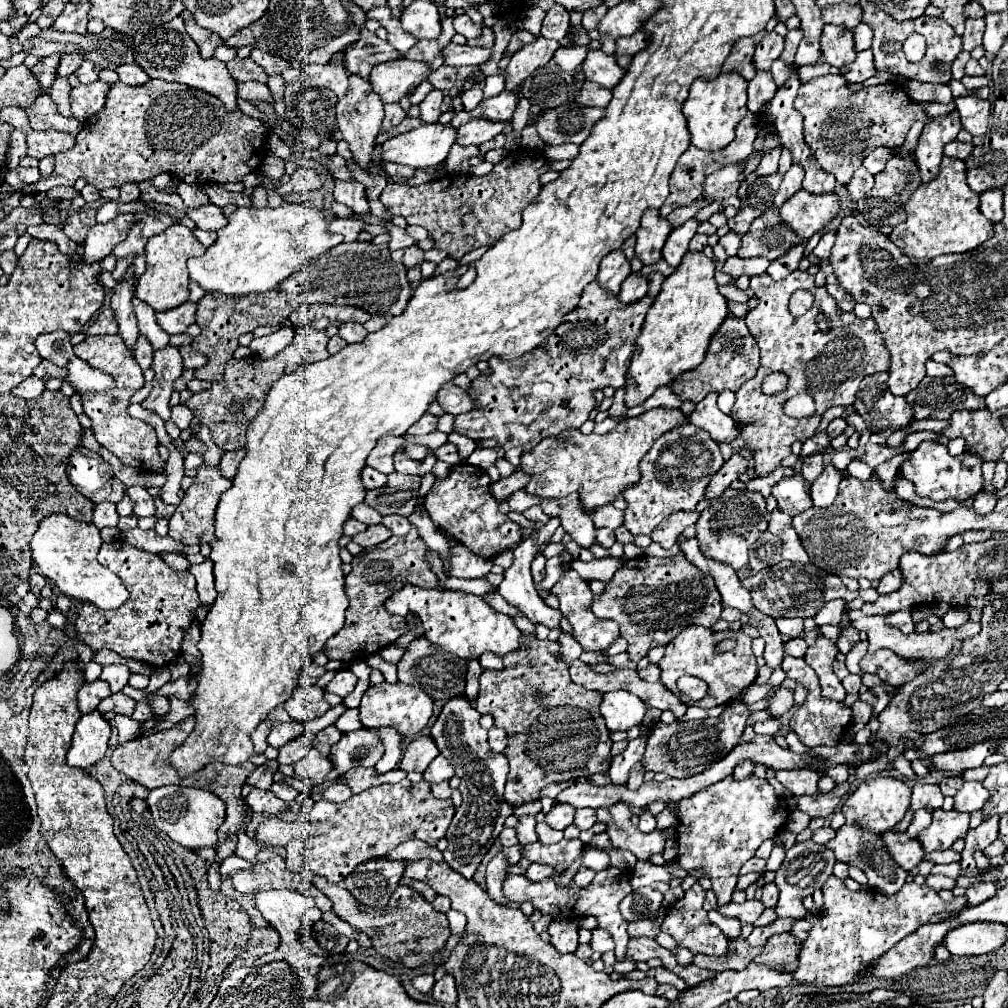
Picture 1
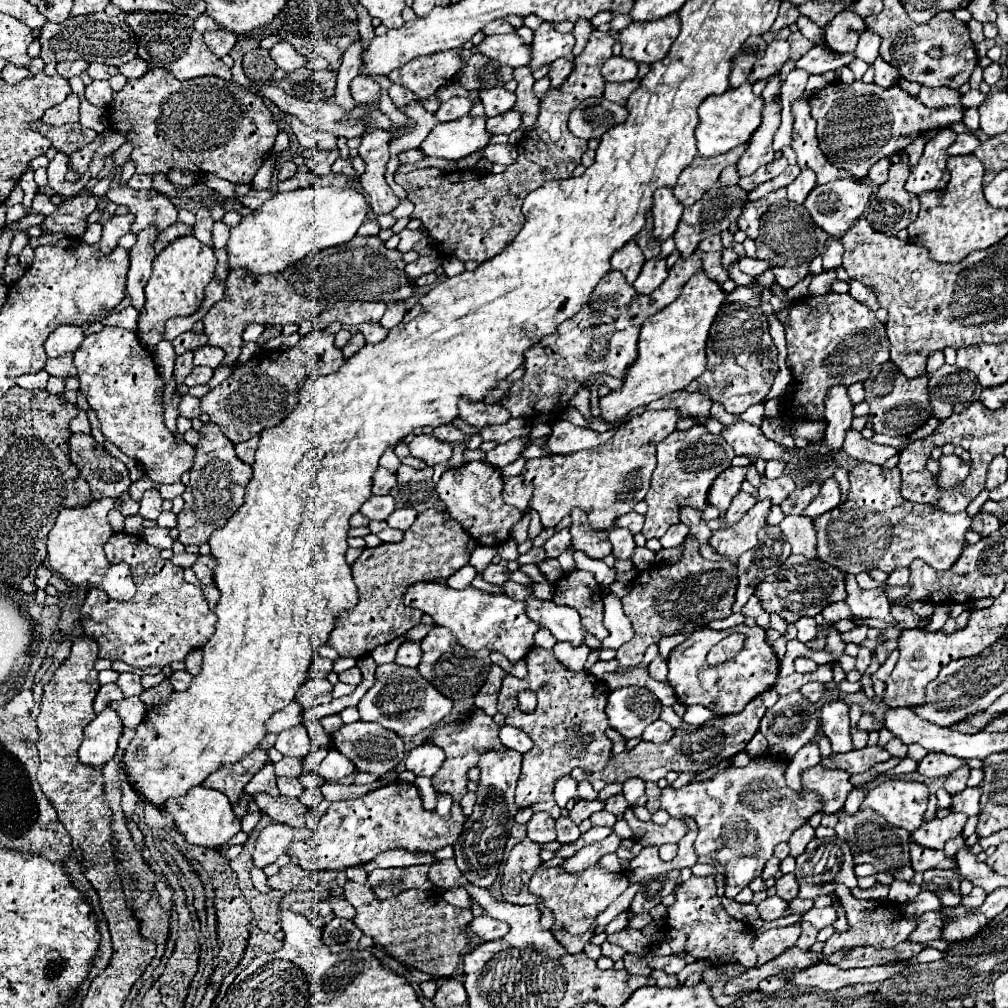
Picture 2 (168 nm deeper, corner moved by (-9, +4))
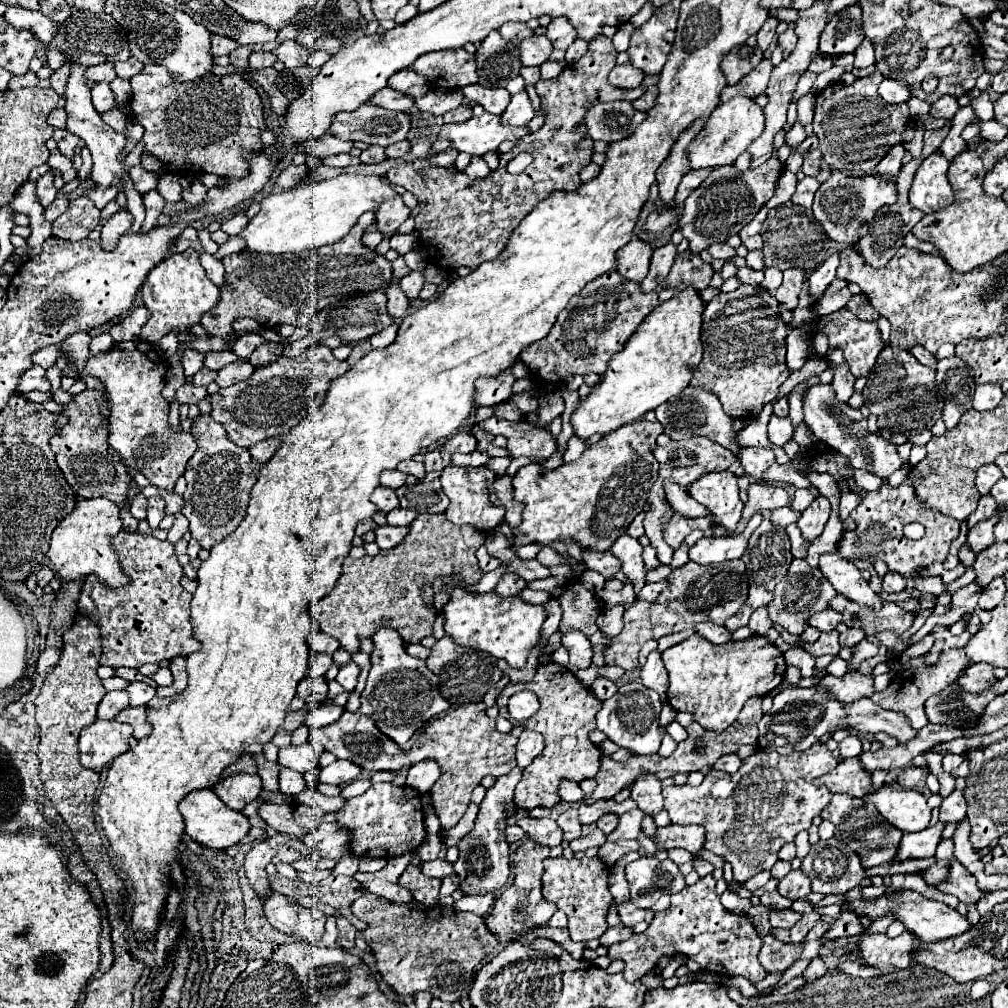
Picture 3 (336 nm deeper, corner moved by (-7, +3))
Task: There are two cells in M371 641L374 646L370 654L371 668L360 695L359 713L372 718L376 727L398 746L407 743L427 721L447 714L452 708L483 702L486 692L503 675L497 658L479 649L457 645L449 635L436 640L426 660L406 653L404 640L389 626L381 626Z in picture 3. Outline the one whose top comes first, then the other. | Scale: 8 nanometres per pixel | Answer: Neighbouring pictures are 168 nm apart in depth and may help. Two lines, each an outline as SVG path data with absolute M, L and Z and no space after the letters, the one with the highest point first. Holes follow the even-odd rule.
M381 626L371 641L374 646L370 654L371 668L360 695L359 713L372 718L384 735L403 746L427 721L447 714L453 707L440 696L438 678L428 669L425 660L406 653L405 642L398 632L389 626Z
M449 635L436 640L425 662L428 669L438 678L440 696L453 708L462 704L483 702L486 692L494 687L503 675L503 671L498 667L497 658L479 649L457 645Z

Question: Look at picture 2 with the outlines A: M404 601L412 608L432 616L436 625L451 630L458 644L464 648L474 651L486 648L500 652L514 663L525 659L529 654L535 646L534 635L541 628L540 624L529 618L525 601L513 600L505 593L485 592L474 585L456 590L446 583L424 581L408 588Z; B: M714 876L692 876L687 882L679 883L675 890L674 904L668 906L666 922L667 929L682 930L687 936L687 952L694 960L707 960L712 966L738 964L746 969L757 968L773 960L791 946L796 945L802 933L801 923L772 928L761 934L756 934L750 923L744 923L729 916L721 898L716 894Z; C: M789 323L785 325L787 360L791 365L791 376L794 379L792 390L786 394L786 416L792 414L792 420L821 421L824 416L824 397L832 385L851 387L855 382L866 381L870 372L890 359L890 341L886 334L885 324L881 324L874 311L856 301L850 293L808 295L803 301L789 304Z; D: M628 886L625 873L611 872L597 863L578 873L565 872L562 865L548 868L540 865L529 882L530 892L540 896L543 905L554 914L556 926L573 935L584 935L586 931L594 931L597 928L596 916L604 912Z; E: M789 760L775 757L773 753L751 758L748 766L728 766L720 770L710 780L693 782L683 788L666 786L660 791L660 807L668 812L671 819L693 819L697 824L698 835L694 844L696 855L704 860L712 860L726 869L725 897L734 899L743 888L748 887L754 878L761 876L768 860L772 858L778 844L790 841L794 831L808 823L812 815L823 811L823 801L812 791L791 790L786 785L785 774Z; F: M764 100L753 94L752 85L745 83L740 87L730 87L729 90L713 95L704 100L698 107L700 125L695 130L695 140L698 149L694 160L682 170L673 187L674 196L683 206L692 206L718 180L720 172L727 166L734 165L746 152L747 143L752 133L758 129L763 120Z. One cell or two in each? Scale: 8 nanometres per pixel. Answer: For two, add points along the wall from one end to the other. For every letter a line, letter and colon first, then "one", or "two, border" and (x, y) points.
A: one
B: two, border (757, 935), (752, 946), (758, 964)
C: one
D: one
E: one
F: two, border (746, 144), (733, 147), (723, 154), (710, 158), (697, 155)

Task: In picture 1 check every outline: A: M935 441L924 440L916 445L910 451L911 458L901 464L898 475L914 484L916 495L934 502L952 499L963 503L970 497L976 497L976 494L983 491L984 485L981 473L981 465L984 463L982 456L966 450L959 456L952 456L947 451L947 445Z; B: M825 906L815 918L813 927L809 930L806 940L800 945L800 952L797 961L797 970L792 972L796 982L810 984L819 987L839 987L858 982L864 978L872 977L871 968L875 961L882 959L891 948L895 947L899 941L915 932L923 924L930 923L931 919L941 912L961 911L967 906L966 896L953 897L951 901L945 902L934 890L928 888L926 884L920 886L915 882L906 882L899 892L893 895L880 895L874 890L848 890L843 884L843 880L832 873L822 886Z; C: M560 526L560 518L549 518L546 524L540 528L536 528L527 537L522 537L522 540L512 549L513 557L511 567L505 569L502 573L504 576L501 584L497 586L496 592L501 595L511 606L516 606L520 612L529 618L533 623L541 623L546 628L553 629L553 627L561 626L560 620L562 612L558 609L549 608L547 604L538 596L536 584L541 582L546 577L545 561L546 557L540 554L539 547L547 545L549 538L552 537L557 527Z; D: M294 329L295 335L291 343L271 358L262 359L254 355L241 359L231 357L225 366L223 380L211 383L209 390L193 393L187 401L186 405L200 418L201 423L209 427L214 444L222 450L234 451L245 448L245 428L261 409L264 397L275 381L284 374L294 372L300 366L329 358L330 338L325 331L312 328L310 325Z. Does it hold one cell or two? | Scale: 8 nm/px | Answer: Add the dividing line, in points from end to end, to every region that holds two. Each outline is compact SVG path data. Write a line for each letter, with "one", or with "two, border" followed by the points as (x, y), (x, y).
A: one
B: one
C: two, border (538, 553), (533, 557), (529, 567), (532, 581), (535, 584)
D: one

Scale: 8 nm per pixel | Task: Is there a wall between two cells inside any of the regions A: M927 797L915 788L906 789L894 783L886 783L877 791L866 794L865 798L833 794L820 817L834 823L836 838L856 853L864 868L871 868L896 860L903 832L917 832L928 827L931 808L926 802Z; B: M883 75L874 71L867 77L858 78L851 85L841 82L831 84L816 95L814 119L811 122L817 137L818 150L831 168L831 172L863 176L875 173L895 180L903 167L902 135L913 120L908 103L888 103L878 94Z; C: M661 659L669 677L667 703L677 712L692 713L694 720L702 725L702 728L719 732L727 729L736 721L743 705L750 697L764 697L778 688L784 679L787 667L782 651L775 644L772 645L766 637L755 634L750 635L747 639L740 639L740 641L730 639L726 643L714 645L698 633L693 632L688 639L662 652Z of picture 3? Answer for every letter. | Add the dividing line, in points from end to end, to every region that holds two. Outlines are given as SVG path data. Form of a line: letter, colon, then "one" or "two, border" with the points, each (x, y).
A: two, border (864, 798), (891, 824), (903, 831)
B: two, border (901, 144), (896, 144), (875, 165), (874, 172)
C: one

